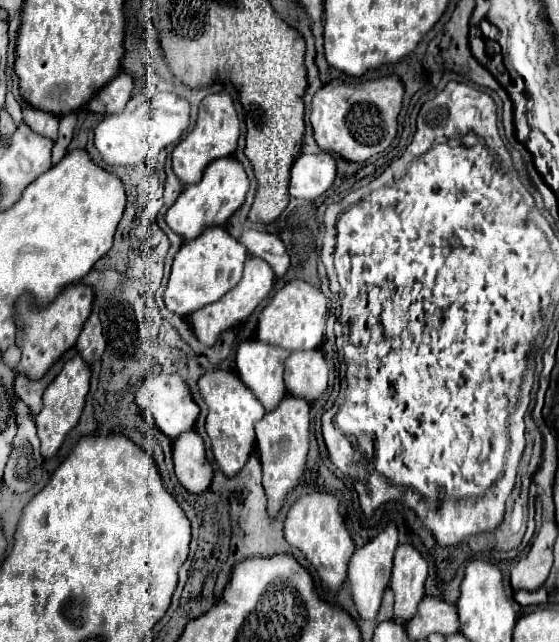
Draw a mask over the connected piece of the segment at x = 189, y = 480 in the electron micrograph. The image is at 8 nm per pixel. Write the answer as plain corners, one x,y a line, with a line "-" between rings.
197,431
183,433
173,441
173,461
175,475
179,483
191,493
203,493
209,489
213,479
213,469
205,457
203,439

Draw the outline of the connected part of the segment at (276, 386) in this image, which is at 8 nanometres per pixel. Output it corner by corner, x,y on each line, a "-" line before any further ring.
249,339
243,341
237,349
237,371
241,381
253,391
253,395
261,401
261,405
265,407
265,411
275,409
277,401
281,401
281,397
285,397
285,385
283,385
283,367
285,367
285,359
289,357
289,351
285,353
285,349
261,343
257,339

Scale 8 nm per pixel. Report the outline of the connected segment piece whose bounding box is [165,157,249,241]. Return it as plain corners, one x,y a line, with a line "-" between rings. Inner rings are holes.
223,157
211,161
203,173
203,179
195,185
185,187
183,193
177,197
177,201
167,209
165,223
185,241
191,241
199,237
199,233
207,227
223,227
229,221
229,217
243,205
247,191
249,191
249,179
245,175
245,169
235,157

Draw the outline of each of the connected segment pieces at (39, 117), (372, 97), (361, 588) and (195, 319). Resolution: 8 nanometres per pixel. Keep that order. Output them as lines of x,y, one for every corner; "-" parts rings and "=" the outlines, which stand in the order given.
23,107
23,115
25,115
25,123
39,135
45,135
49,139
57,139
57,131
59,131
59,117
51,115
51,113
43,113
37,111
33,107
=
397,75
365,81
361,85
327,83
313,97
313,135
323,151
341,155
347,161
367,161
385,151
397,133
397,115
403,101
403,83
=
387,525
377,537
373,537
369,543
365,543
361,549
357,549
349,561
349,587
357,605
357,611
363,619
375,619
383,591
391,579
391,569
393,569
393,555
397,549
397,529
395,525
=
249,257
247,263
245,263
245,271
243,271
243,277
241,277
239,285
233,291
229,291
225,297
221,297
221,301
215,301
213,305
207,305
207,307
203,307
203,309
199,309
197,313
191,315
191,327
193,327
193,333
197,335
197,339
203,345
213,347
215,341
217,341
217,337
225,329
229,329
229,327
245,321
257,309
257,305
269,295
269,291
273,287
273,281
275,281
273,269
263,259

